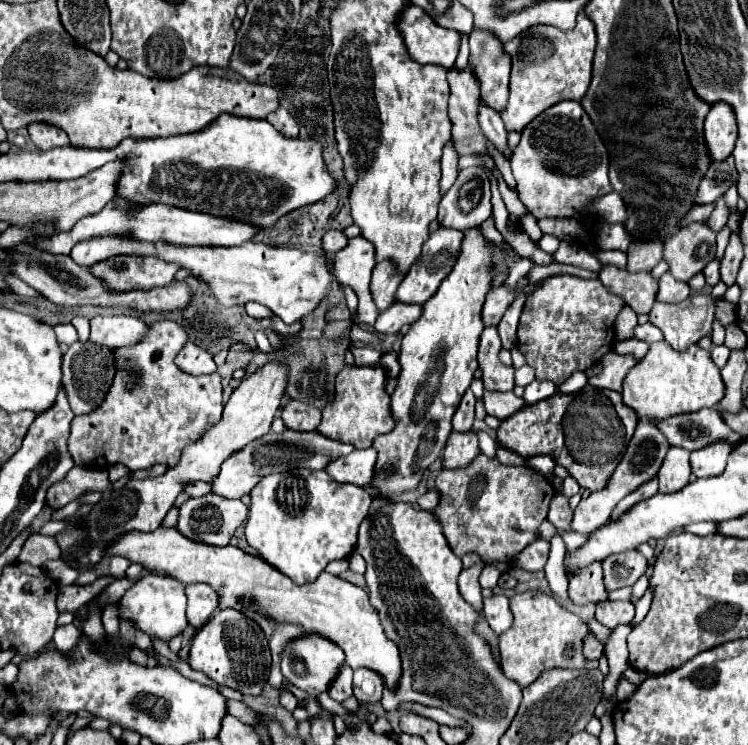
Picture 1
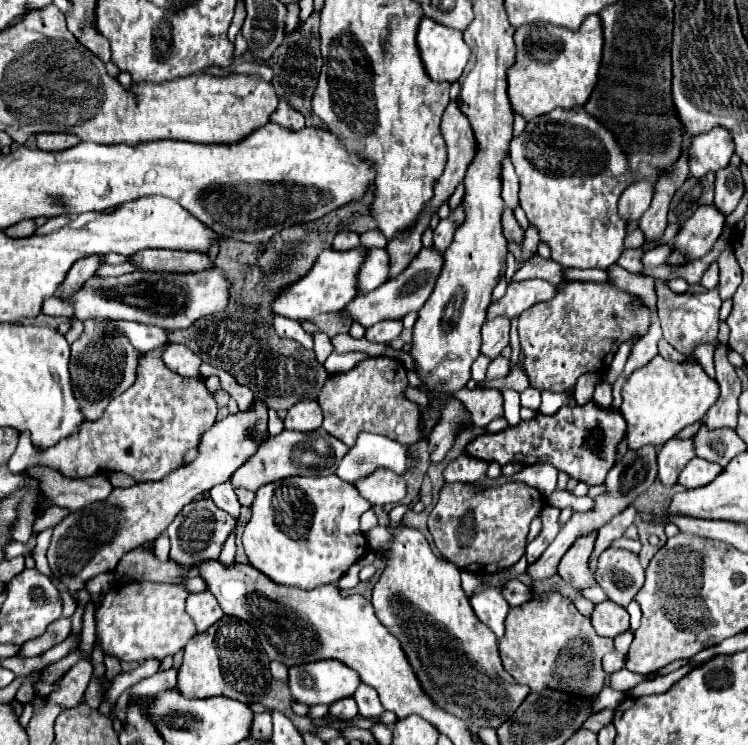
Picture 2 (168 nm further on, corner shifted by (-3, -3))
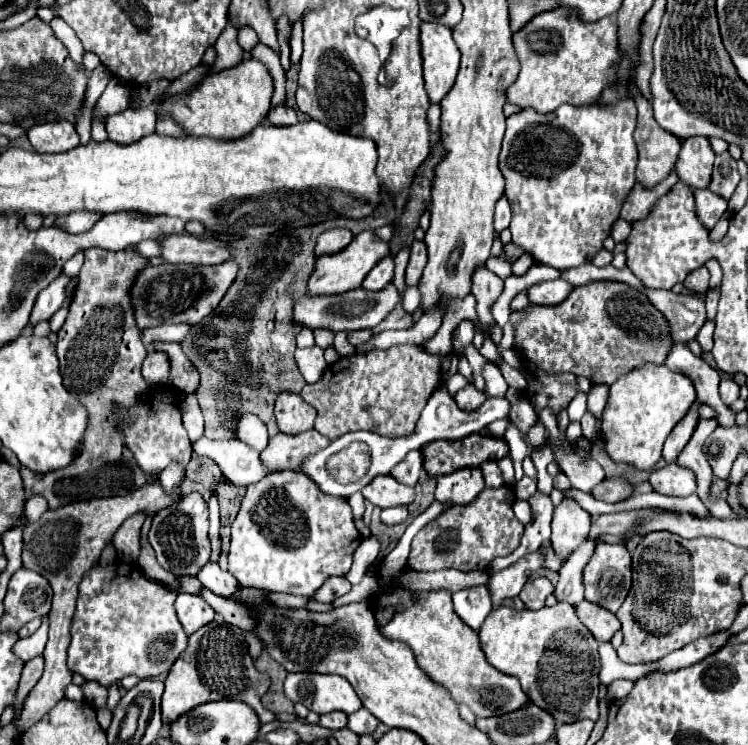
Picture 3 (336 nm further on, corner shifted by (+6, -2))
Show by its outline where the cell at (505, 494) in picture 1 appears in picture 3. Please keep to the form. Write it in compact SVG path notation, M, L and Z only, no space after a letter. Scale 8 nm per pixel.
M501 486L497 490L485 488L483 494L469 506L451 506L445 512L441 512L433 522L429 522L411 542L411 554L409 554L409 568L413 570L445 570L445 568L457 568L457 570L485 570L489 562L497 556L509 556L521 540L523 524L515 518L513 506L507 502L511 498L511 490L507 486Z

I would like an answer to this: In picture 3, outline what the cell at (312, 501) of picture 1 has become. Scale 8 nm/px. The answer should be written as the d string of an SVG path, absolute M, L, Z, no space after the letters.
M279 472L247 486L241 510L231 526L229 572L243 588L257 588L265 592L287 592L313 600L315 592L331 576L345 576L353 562L353 552L361 536L353 524L351 506L345 498L323 494L307 476L299 472Z

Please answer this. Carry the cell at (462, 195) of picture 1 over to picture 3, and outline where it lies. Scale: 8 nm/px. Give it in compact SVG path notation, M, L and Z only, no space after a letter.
M415 240L413 246L411 246L411 256L409 256L409 262L407 262L407 268L405 268L405 284L407 286L417 286L419 284L419 278L421 278L421 270L427 262L427 250L425 250L425 244Z

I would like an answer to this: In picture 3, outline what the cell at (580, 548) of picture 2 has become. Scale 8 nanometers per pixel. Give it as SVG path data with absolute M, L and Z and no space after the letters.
M563 498L563 502L555 508L551 520L551 544L555 548L555 554L559 558L569 558L571 552L585 542L589 526L591 516L573 498Z

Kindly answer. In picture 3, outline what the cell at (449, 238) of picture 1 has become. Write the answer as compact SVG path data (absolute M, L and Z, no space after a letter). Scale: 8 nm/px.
M389 284L385 290L369 292L365 288L349 290L347 294L333 294L331 298L311 298L309 294L301 296L293 306L293 324L299 324L303 328L327 328L333 332L353 332L353 330L365 330L377 326L399 302L399 292L393 284Z

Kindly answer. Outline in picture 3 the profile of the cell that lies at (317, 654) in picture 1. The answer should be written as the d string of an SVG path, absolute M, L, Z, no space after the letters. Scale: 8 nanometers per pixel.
M289 674L285 680L285 694L289 700L301 702L317 714L339 710L349 716L363 706L351 684L343 676L331 674Z

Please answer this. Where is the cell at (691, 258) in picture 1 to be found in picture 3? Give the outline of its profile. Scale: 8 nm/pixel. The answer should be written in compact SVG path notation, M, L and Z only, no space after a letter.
M695 190L695 204L697 216L701 222L705 222L707 228L713 228L727 210L727 200L719 198L719 194L711 194L711 190Z

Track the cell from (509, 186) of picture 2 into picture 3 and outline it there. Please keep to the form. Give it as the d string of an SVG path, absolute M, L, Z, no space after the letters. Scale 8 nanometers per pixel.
M503 196L495 208L495 232L503 232L505 228L509 228L509 220L511 220L511 206Z

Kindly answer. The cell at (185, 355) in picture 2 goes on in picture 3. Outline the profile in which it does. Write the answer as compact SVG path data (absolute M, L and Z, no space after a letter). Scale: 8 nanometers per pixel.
M149 352L145 362L143 362L141 374L143 374L143 378L145 378L145 382L149 386L161 386L161 384L165 384L167 378L169 378L167 356L163 352Z

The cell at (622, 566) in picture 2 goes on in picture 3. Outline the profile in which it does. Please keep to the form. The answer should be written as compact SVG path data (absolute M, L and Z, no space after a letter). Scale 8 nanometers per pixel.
M599 542L583 568L585 600L617 612L631 588L631 554L621 544Z

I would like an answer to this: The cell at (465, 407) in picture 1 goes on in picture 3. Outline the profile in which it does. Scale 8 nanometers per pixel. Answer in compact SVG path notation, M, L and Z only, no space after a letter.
M413 450L411 454L407 454L407 458L403 458L403 462L399 462L399 466L395 466L395 470L391 470L391 476L401 484L415 486L421 470L423 470L423 456L419 450Z

